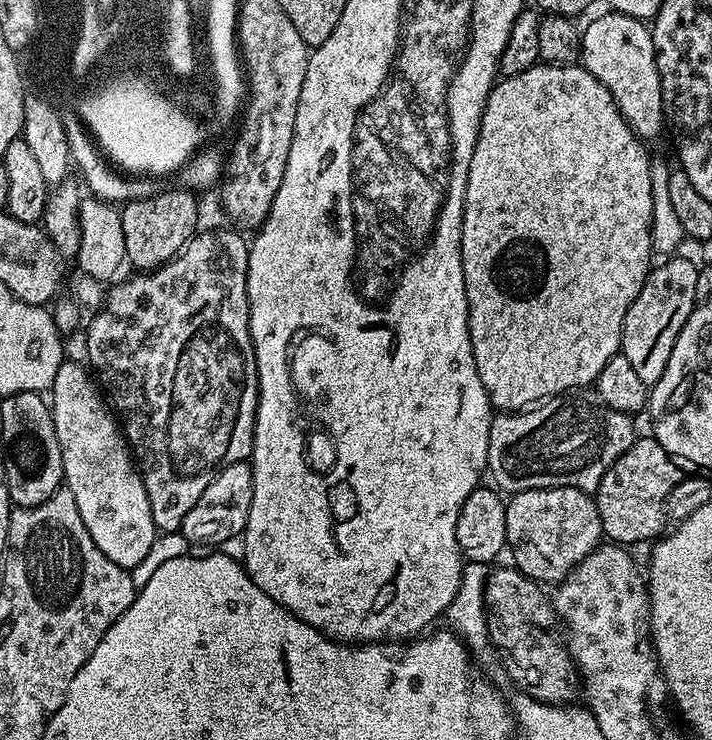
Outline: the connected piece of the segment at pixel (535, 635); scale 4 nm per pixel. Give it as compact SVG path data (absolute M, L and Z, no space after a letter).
M515 566L509 568L493 567L484 583L484 608L488 612L488 631L494 652L500 655L504 663L504 672L517 684L517 689L523 690L527 695L533 696L543 704L567 705L572 696L572 676L574 665L572 655L569 654L562 632L556 629L558 617L550 601L549 593L537 581L531 580L525 572Z

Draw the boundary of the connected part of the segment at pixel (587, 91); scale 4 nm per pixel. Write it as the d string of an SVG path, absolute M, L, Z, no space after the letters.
M537 62L524 72L505 75L493 84L480 119L474 154L470 158L460 235L472 353L478 366L478 378L482 378L482 386L486 386L486 394L493 409L519 412L547 400L549 396L559 396L562 392L595 385L598 374L602 374L602 366L606 366L606 362L610 362L610 358L620 352L626 310L630 310L634 298L638 298L654 264L651 246L650 152L643 147L647 148L618 110L610 90L606 90L606 86L602 86L602 82L598 82L598 78L594 78L594 74L590 74L579 63Z

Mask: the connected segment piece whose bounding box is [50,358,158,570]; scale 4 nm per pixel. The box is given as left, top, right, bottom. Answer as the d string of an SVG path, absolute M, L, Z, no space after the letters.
M65 359L58 374L54 374L50 389L54 430L58 434L58 446L62 446L64 484L74 494L82 522L90 530L90 538L94 538L98 550L110 562L136 570L151 554L158 539L150 514L150 498L146 498L144 478L113 409L106 403L89 369L81 364Z

